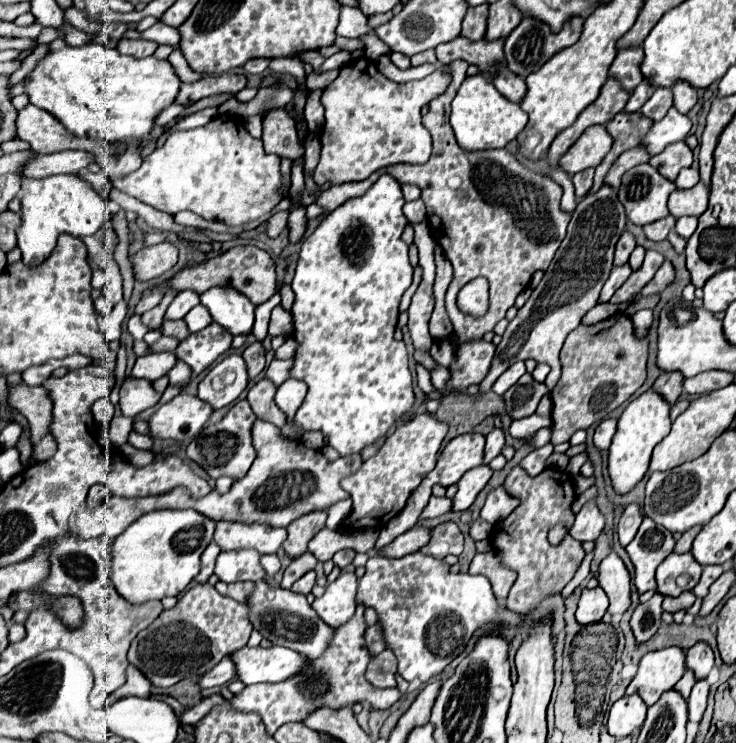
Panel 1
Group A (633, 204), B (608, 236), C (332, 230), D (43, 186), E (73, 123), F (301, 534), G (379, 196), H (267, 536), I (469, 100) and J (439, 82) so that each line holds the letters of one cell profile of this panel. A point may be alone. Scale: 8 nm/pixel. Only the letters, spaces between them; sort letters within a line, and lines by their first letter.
A
B
C G
D
E
F
H
I
J

